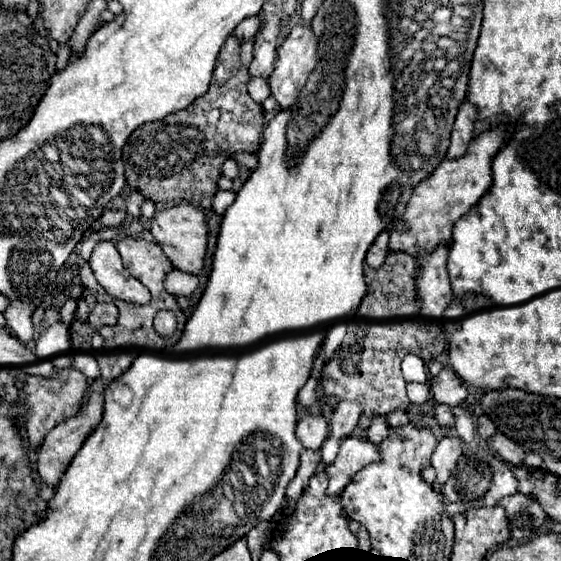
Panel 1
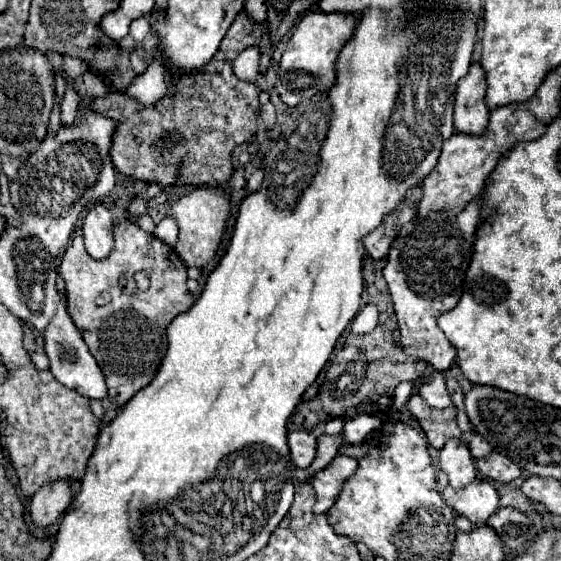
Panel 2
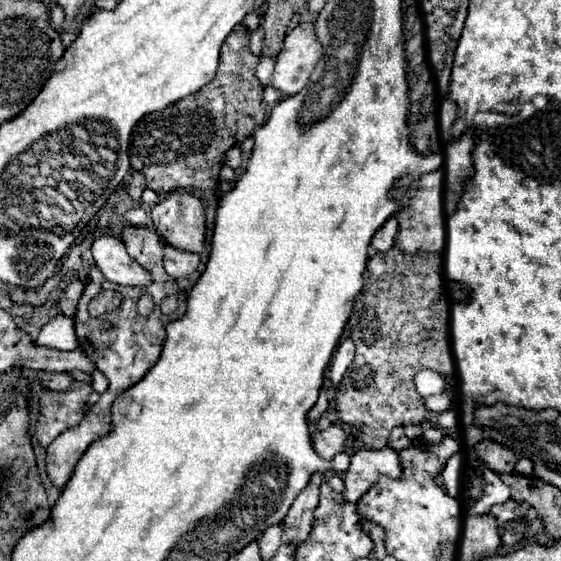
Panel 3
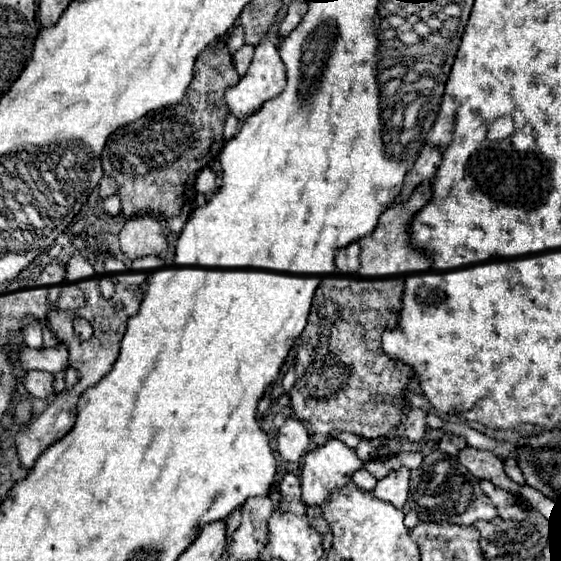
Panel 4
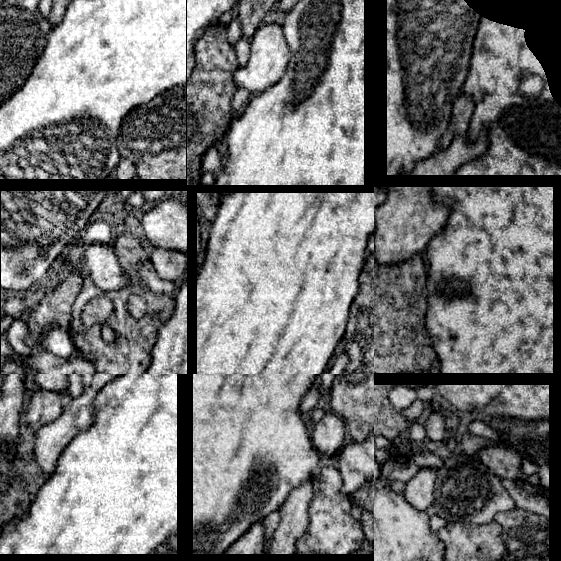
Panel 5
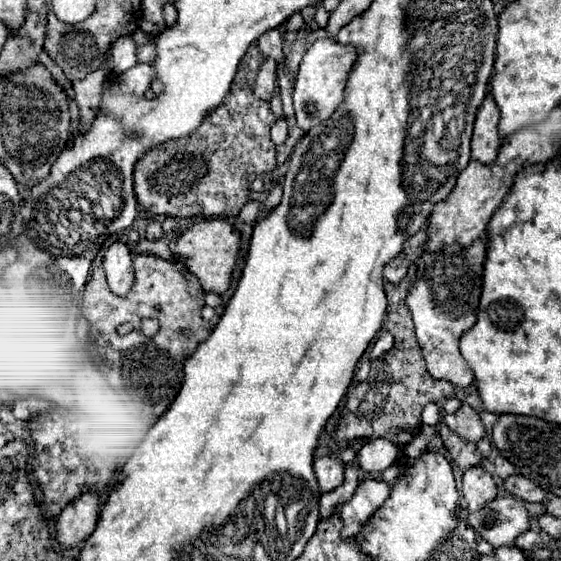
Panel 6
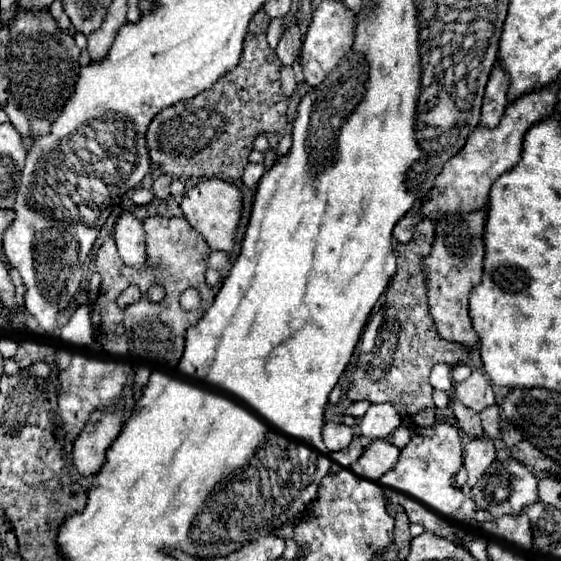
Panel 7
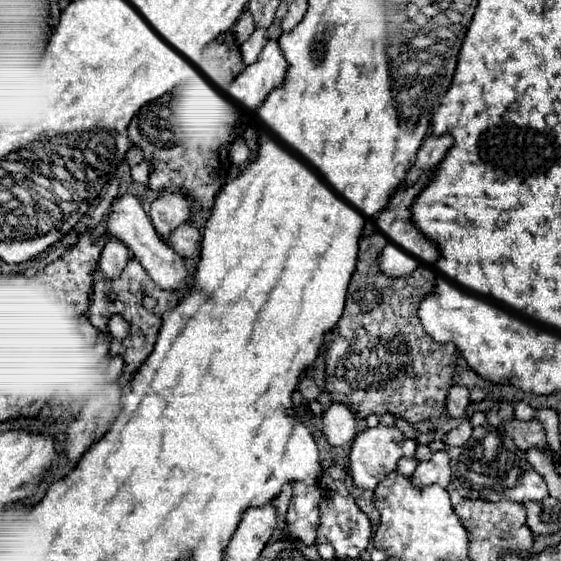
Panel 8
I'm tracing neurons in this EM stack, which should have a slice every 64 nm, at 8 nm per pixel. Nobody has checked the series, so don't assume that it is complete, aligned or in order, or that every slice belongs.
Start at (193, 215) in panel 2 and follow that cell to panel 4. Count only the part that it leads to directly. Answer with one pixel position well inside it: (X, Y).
(143, 235)

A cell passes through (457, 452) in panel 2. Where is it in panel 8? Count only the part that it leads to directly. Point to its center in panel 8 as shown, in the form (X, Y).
(438, 471)

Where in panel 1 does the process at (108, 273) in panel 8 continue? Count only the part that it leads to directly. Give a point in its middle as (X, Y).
(106, 265)

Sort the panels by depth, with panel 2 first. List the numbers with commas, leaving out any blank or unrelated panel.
2, 6, 7, 1, 3, 5, 4, 8

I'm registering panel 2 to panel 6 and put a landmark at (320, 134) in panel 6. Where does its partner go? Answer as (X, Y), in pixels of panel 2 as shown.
(303, 106)

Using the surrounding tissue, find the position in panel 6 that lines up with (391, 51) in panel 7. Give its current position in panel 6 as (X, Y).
(379, 92)

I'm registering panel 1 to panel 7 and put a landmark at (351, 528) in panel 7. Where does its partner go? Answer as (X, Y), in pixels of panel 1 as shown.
(314, 546)

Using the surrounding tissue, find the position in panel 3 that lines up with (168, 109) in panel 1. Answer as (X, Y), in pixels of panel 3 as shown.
(173, 99)

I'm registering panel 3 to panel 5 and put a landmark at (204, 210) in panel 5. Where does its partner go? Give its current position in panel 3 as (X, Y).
(204, 203)

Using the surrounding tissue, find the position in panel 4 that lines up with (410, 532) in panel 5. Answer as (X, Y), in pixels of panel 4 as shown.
(384, 532)

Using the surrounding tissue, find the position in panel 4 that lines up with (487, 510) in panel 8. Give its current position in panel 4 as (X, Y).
(443, 530)

